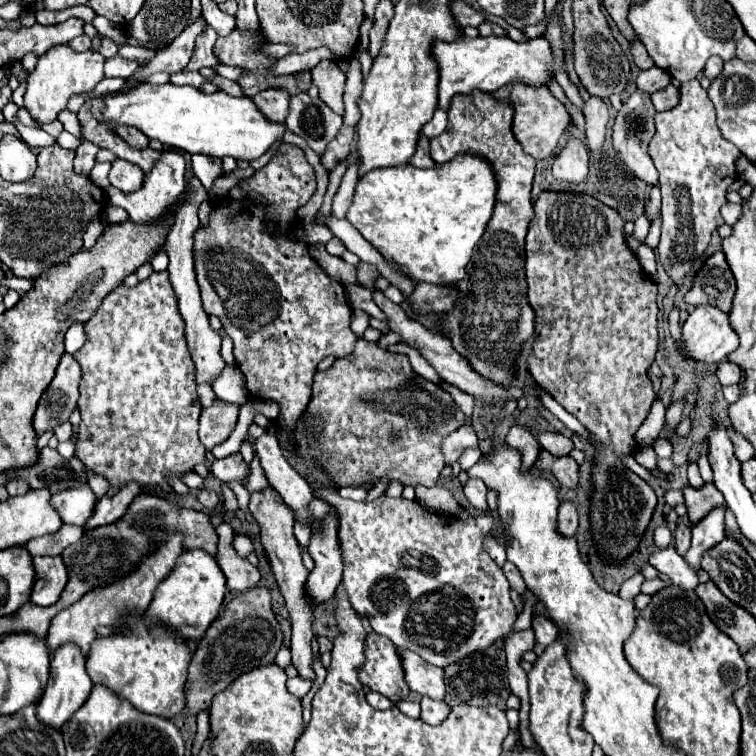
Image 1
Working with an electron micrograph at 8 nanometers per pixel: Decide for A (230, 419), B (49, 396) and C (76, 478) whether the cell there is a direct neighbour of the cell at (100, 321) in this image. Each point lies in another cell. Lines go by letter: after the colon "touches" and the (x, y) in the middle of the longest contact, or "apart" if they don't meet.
A: touches (198, 431)
B: touches (80, 379)
C: touches (81, 461)

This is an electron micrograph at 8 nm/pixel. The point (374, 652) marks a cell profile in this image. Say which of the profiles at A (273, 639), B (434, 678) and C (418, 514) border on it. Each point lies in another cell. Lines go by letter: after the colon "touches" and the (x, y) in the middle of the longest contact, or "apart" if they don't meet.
A: apart
B: touches (403, 670)
C: touches (379, 634)

